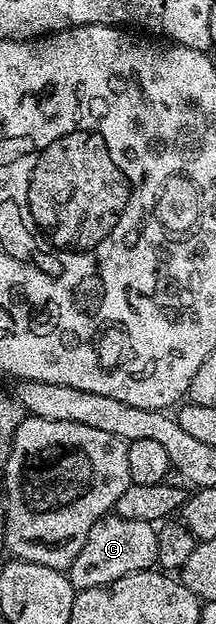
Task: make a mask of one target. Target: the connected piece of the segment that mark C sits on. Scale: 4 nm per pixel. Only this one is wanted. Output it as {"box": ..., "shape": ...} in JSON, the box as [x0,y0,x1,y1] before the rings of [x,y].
{"box":[68,513,158,591],"shape":[[[107,513],[92,525],[88,533],[88,541],[84,541],[84,549],[76,553],[76,561],[72,561],[68,572],[71,585],[78,591],[93,587],[108,587],[112,581],[120,581],[120,577],[128,577],[128,573],[151,570],[158,561],[158,527],[148,521],[120,517],[117,513]]]}

